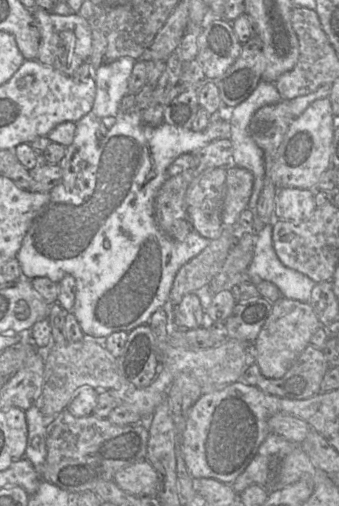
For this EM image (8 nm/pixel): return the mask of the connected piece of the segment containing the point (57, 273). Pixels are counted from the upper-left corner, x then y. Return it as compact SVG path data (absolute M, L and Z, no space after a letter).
M121 57L112 63L102 65L94 71L93 78L96 84L96 97L92 109L88 114L76 122L76 131L73 142L66 147L66 153L59 165L63 176L61 182L50 191L50 200L44 205L34 217L29 226L16 259L22 274L29 279L34 277L47 277L51 281L59 283L61 279L69 274L75 278L76 293L72 313L76 317L82 332L96 340L104 340L112 333L125 331L130 332L137 326L148 324L153 313L163 307L169 299L170 290L178 270L192 258L202 252L211 240L202 237L196 230L192 229L183 241L177 241L165 234L157 225L154 217L154 201L163 183L168 178L167 169L169 165L180 155L196 151L217 139L230 139L231 137L231 109L220 106L218 111L210 115L207 127L202 131L178 128L163 122L157 127L145 125L142 121L141 112L125 113L120 109L122 98L129 93L128 80L131 75L136 59L132 57Z

